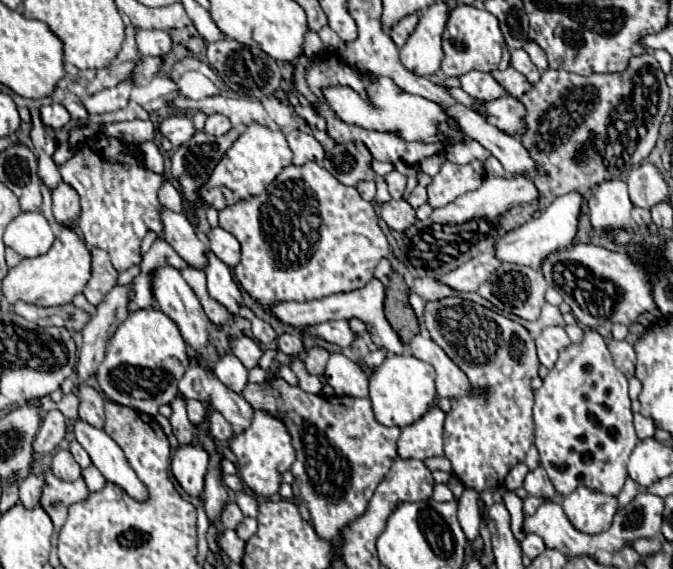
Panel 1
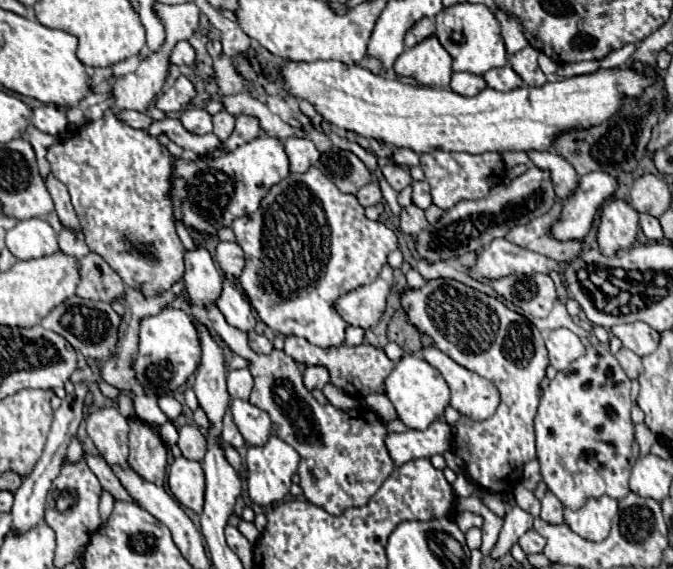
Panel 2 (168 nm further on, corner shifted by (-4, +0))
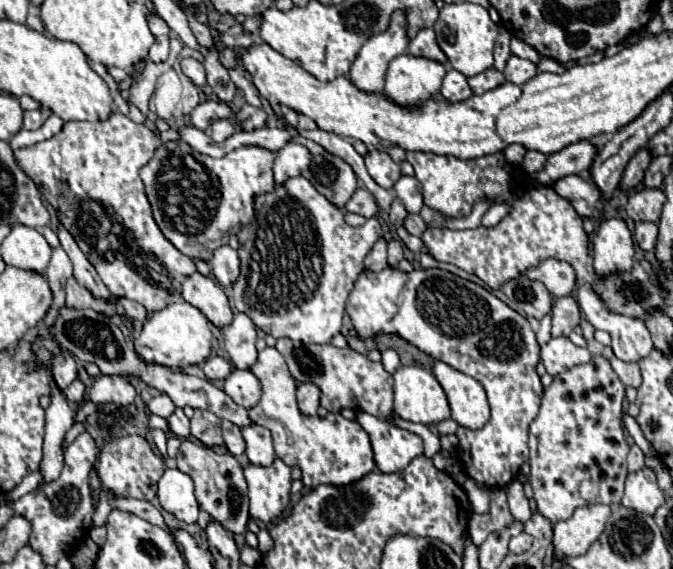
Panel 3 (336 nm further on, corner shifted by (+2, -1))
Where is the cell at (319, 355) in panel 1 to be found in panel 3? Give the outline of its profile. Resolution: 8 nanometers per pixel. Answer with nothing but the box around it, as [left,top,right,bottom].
[297,384,319,416]

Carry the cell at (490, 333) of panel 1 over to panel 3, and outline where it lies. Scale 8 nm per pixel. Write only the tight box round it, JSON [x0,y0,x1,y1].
[347,266,543,488]

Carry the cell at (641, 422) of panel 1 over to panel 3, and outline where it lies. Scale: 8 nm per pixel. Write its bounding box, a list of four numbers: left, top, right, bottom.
[627,446,645,472]

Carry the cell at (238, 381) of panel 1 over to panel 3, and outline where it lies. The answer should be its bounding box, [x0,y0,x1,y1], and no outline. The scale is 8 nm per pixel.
[223,370,261,408]

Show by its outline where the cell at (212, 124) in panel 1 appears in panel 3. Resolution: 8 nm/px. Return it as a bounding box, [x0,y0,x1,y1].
[205,120,235,142]

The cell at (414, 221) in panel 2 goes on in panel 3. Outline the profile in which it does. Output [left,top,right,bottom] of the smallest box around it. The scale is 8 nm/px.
[405,214,427,236]

